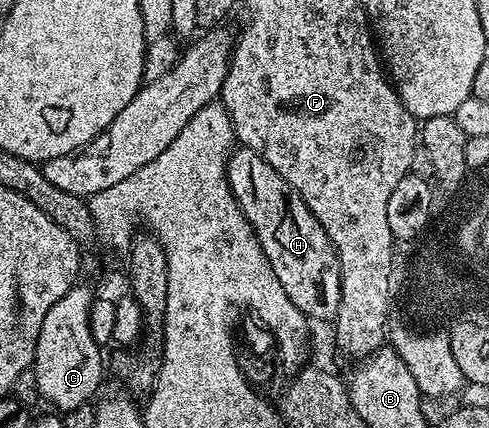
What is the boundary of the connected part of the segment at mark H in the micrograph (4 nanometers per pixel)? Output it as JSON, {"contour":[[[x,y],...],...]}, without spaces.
{"contour":[[[236,146],[227,156],[227,184],[249,221],[286,299],[308,320],[334,320],[341,305],[339,254],[305,201],[259,152]]]}

